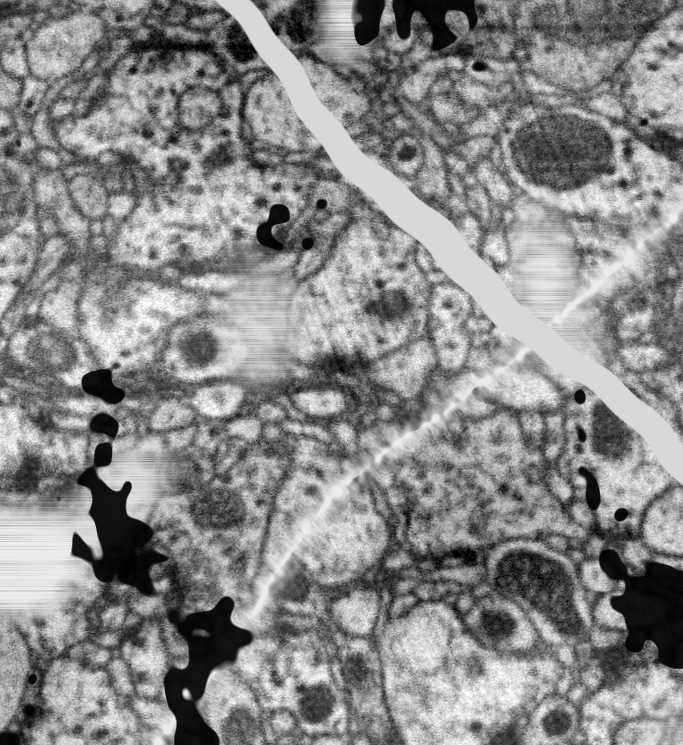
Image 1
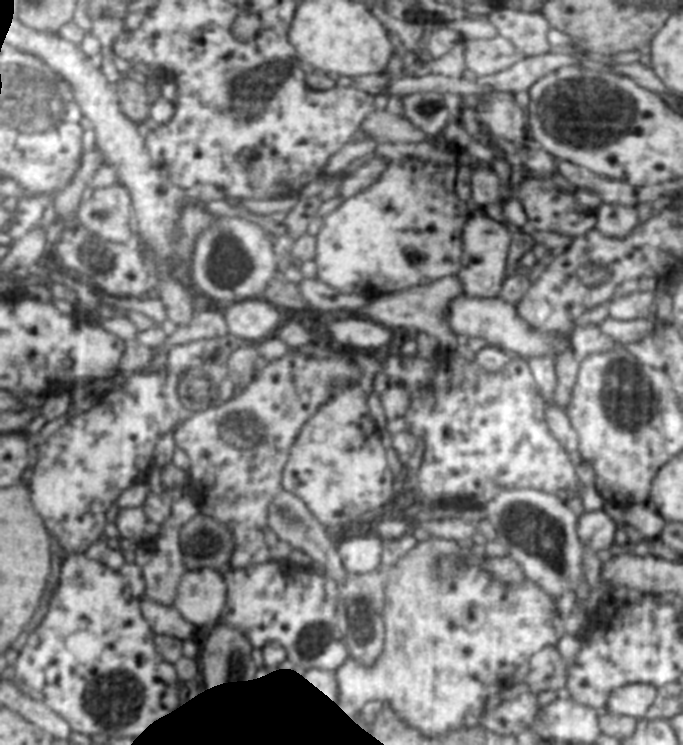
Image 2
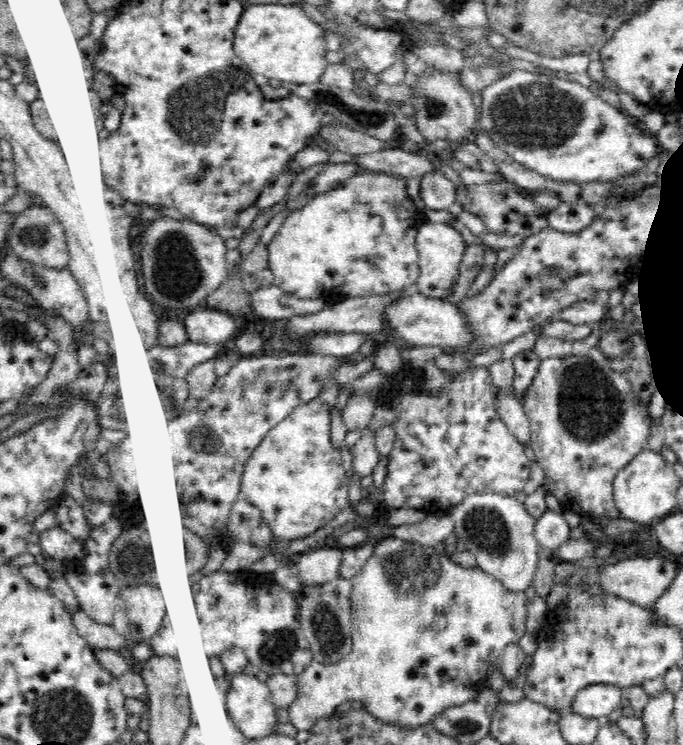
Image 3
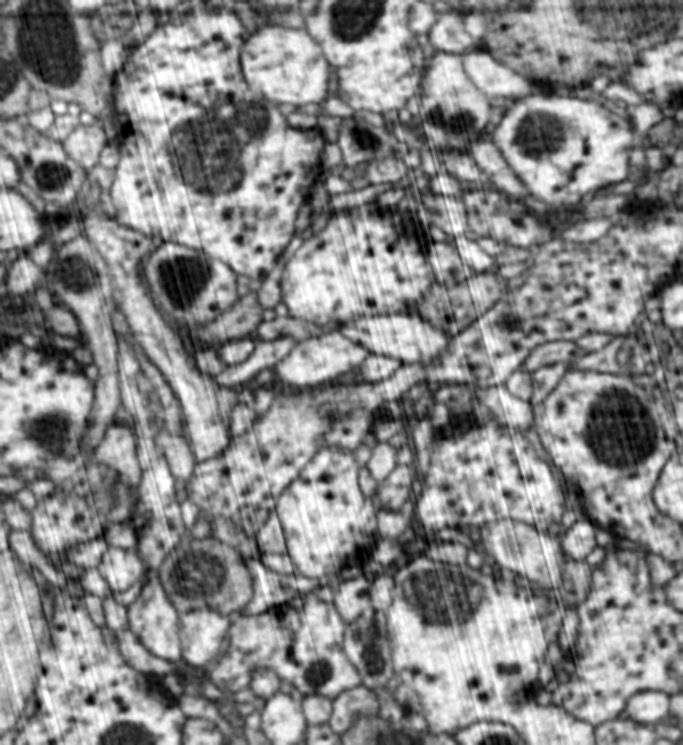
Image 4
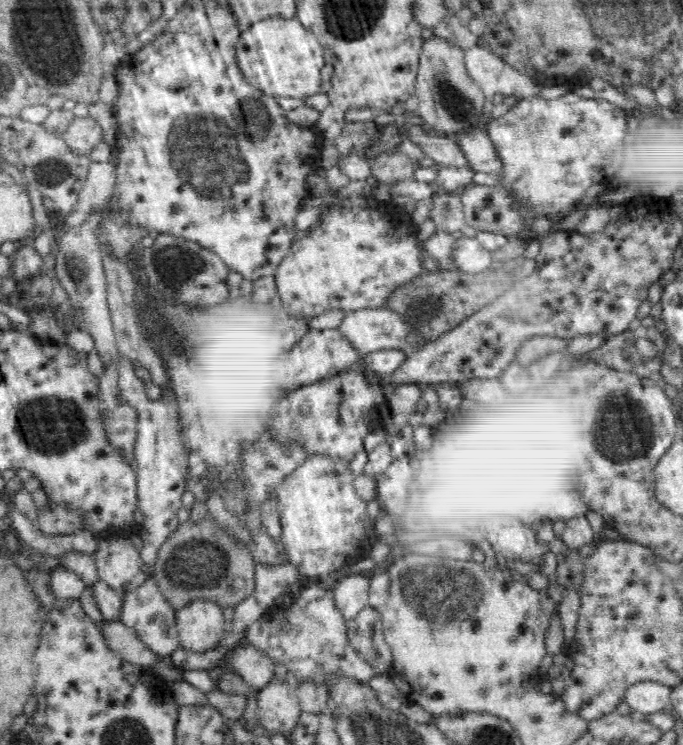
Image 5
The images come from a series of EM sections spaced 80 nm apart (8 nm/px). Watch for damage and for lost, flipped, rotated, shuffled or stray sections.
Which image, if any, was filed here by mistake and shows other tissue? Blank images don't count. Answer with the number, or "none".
none

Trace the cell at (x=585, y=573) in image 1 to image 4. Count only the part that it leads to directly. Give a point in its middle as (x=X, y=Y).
(x=579, y=541)

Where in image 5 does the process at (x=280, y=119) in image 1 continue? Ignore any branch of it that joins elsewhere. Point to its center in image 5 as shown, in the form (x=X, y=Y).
(x=280, y=58)

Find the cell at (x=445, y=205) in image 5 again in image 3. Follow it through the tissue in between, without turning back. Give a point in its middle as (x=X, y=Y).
(x=438, y=192)

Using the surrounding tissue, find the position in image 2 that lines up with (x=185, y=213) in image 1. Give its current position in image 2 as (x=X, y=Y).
(x=229, y=136)

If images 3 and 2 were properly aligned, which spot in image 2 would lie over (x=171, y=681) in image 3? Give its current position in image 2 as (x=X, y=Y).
(x=230, y=658)

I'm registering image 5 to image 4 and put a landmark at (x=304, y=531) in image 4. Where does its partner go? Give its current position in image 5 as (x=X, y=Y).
(x=304, y=531)

